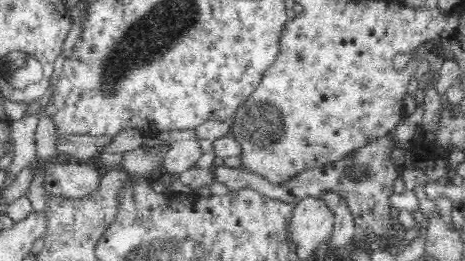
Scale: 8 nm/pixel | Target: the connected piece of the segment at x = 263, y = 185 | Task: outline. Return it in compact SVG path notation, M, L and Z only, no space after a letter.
M391 133L391 135L387 135L387 138L369 143L367 147L355 151L354 154L343 160L327 164L325 167L301 171L301 173L297 173L297 175L282 182L271 182L267 177L243 166L237 169L235 167L213 166L214 181L224 183L230 190L250 187L271 198L293 204L306 195L322 197L325 190L337 190L349 202L347 206L351 208L359 229L370 233L370 235L375 235L376 244L379 244L390 240L388 235L397 223L395 212L388 204L389 194L393 192L394 179L404 169L392 163L390 156L395 147L397 145L394 143L394 134Z

